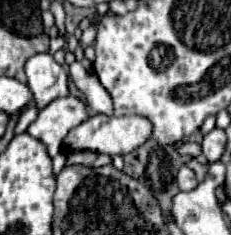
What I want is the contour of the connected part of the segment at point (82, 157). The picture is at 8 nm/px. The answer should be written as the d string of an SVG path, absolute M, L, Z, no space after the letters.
M70 152L66 158L66 166L70 164L78 164L78 166L90 166L90 168L98 168L98 166L106 166L110 164L112 158L104 156L104 154L96 154L96 152Z

